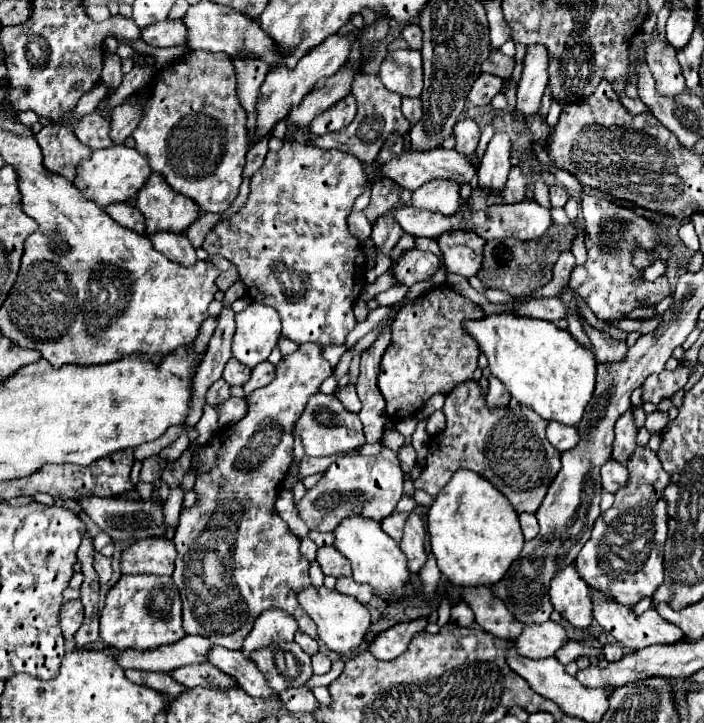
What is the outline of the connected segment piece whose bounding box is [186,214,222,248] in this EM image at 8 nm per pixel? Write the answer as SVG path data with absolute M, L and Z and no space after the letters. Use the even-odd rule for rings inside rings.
M200 214L200 218L186 230L186 236L190 238L190 242L192 242L194 248L200 248L200 246L202 246L206 234L208 234L210 228L220 220L220 216L222 216L222 214Z

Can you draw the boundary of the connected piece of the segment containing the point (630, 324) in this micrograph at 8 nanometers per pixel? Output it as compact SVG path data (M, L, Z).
M660 316L654 318L654 320L648 320L648 322L642 322L640 319L623 319L621 321L613 321L610 325L627 333L642 332L642 334L646 334L646 332L652 332L656 328L656 322L660 322Z

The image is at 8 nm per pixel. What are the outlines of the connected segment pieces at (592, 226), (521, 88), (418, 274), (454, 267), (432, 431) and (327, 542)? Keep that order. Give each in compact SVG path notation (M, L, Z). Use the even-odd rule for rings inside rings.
M582 196L582 216L586 222L584 244L588 248L588 262L572 270L570 288L586 298L586 304L600 320L620 320L624 318L624 312L640 308L640 304L656 306L662 298L670 296L666 276L660 276L656 282L646 282L642 278L642 270L632 266L632 246L636 246L636 242L640 242L640 246L656 246L656 242L666 240L664 232L636 216L632 210L616 206L600 196Z
M530 44L526 46L524 70L518 82L518 102L516 102L518 110L522 110L524 116L536 114L546 84L548 84L548 52L542 44Z
M412 248L400 256L400 260L392 266L392 270L398 278L398 284L412 286L416 282L430 280L440 266L442 262L438 260L438 256Z
M472 232L442 234L438 238L438 246L442 252L444 268L464 278L476 276L478 270L482 268L482 250L484 250L485 242Z
M442 410L435 411L427 420L426 430L432 437L441 432L446 426L446 419Z
M310 531L308 537L320 548L334 545L334 535L332 533L321 533Z

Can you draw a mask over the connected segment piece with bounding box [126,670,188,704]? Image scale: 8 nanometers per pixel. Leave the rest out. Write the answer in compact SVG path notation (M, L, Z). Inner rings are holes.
M126 670L126 678L132 680L134 684L142 684L142 686L148 686L148 688L160 692L162 696L166 696L166 702L168 702L168 704L172 704L174 700L178 700L178 696L188 690L188 688L184 688L182 684L178 684L178 682L176 682L170 674L166 674L166 672Z

